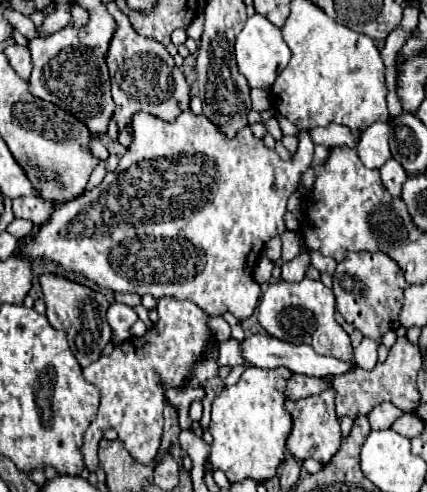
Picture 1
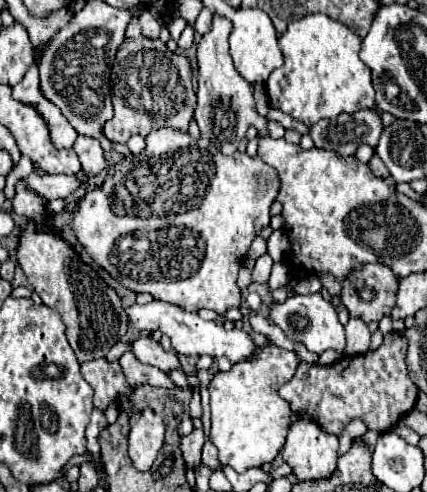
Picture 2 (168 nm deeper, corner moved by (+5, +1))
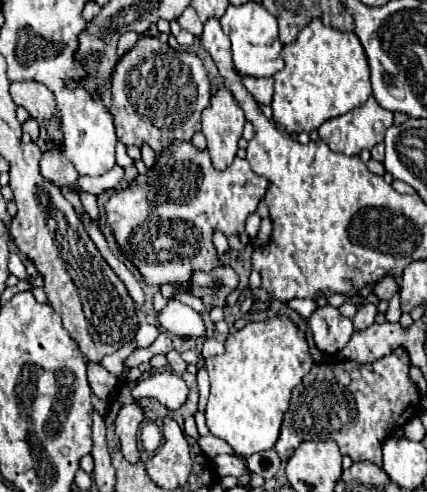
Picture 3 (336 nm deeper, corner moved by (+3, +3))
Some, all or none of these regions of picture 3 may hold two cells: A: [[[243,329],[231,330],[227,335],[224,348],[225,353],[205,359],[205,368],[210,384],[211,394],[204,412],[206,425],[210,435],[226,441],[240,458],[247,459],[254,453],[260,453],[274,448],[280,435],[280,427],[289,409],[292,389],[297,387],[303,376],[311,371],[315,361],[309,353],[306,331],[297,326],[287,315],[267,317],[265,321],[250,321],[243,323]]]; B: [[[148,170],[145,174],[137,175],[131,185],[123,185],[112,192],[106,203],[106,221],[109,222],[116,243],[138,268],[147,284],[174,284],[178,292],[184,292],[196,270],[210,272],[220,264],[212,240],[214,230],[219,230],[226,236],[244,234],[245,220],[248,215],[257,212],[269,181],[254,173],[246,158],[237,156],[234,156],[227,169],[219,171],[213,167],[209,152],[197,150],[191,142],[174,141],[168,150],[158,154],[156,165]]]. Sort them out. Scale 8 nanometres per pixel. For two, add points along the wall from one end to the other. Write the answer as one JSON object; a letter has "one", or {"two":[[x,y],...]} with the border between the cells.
{"A":"one","B":"one"}

